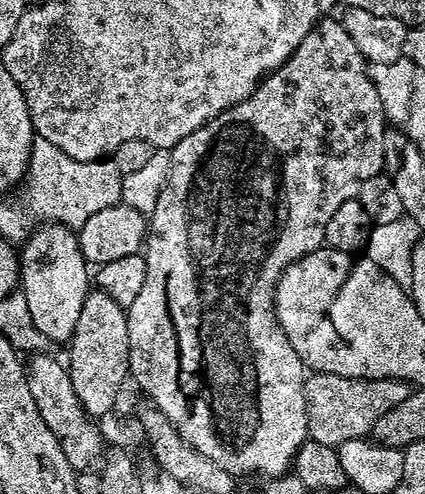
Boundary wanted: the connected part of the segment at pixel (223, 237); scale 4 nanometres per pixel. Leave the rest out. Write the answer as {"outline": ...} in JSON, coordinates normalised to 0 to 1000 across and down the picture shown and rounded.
{"outline":[[[755,36],[739,49],[729,67],[711,75],[711,91],[661,136],[621,154],[602,182],[560,213],[513,229],[485,253],[456,261],[447,277],[428,277],[419,294],[400,300],[400,342],[381,391],[372,391],[372,415],[362,415],[353,437],[353,466],[344,476],[344,498],[334,514],[344,528],[344,571],[325,601],[296,626],[301,632],[301,747],[308,765],[351,800],[355,822],[367,824],[428,877],[428,885],[475,925],[506,933],[532,957],[558,966],[638,966],[680,960],[704,905],[725,889],[720,852],[720,804],[715,733],[692,715],[682,682],[664,666],[649,640],[649,579],[664,553],[692,528],[720,512],[762,498],[767,453],[776,439],[814,407],[840,401],[852,383],[852,366],[904,346],[904,269],[908,243],[899,196],[866,154],[868,130],[842,107],[842,91],[824,83],[807,45],[798,36]]]}

